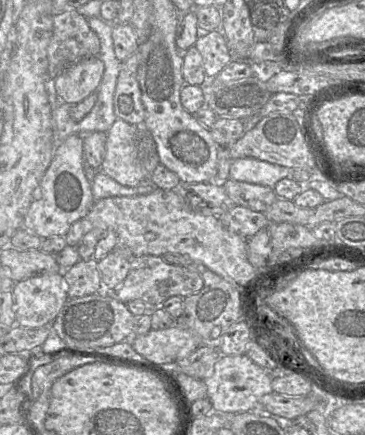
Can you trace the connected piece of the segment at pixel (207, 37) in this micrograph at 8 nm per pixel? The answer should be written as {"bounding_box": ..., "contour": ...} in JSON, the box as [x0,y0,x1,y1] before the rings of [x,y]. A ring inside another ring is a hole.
{"bounding_box":[195,30,231,78],"contour":[[[220,30],[202,34],[195,46],[202,56],[207,78],[214,78],[231,61],[230,51]]]}

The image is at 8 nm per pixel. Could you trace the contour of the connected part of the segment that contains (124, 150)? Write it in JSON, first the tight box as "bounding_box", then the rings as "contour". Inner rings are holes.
{"bounding_box":[100,118,143,186],"contour":[[[117,118],[107,132],[100,170],[124,186],[138,186],[143,181],[143,168],[137,150],[139,130],[138,126]]]}

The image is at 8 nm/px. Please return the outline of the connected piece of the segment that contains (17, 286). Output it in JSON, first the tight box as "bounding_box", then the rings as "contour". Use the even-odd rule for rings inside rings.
{"bounding_box":[11,273,69,328],"contour":[[[63,273],[32,276],[15,282],[11,291],[16,325],[24,328],[51,326],[69,298]]]}

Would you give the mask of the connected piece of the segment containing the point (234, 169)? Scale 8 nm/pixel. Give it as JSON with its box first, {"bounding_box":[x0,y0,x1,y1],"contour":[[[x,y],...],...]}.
{"bounding_box":[229,157,291,188],"contour":[[[253,157],[233,159],[229,168],[229,178],[274,188],[275,184],[291,177],[291,169],[262,161]]]}

